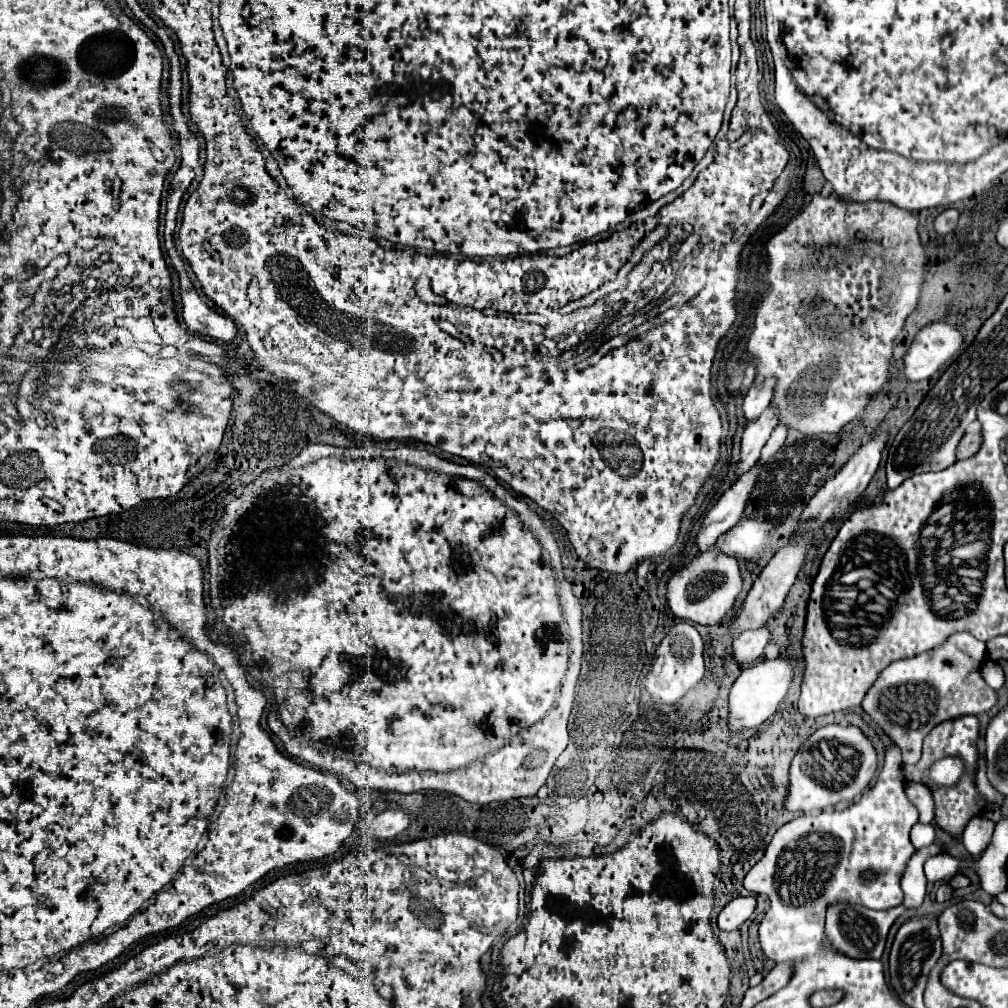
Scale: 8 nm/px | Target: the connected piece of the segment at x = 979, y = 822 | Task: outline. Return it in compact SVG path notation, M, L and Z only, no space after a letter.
M974 817L966 829L964 829L964 835L962 835L962 843L966 847L966 851L972 855L972 857L978 857L982 855L988 845L992 843L992 833L994 833L994 823L986 817Z

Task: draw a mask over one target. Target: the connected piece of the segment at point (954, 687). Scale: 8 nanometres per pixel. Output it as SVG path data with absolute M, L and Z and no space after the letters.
M956 633L942 647L890 663L868 689L862 709L902 751L904 763L918 763L922 739L938 723L962 715L978 715L996 703L996 691L980 677L980 663L984 659L986 645L982 641L970 633Z

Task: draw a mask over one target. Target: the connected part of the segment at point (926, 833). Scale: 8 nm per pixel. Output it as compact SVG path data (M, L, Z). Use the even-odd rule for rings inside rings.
M916 823L910 831L910 840L916 850L931 845L934 842L934 827L932 825L922 825L922 823Z

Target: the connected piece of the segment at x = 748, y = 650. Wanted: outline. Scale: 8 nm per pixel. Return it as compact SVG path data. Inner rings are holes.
M760 627L756 631L744 631L744 635L734 639L732 657L738 663L738 667L748 667L756 659L760 659L768 641L770 641L770 633L766 627Z

